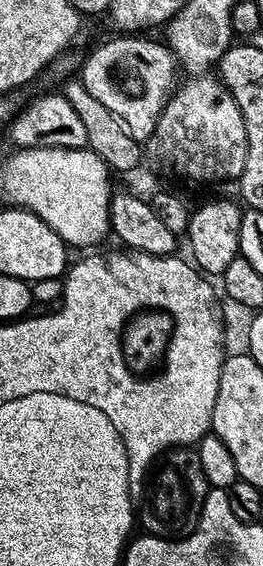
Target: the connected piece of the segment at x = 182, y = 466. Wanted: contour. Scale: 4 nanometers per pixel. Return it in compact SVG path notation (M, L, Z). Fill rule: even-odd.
M178 447L170 449L160 458L161 470L149 481L149 490L145 493L145 502L139 505L139 525L150 537L180 539L189 537L199 527L199 519L203 515L203 503L207 499L211 486L207 483L207 475L203 475L203 466L199 464L196 448Z

